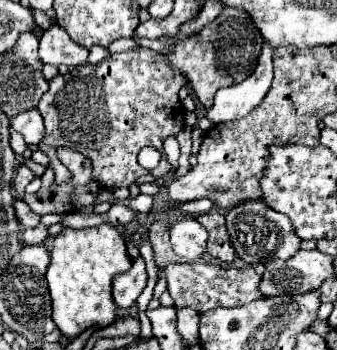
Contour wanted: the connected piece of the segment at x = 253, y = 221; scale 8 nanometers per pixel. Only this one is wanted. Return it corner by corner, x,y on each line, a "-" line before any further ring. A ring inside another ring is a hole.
249,200
239,204
227,212
227,230
231,236
231,244
241,260
247,264
259,264
273,258
291,258
301,244
301,238
295,234
287,216
271,210
261,200

